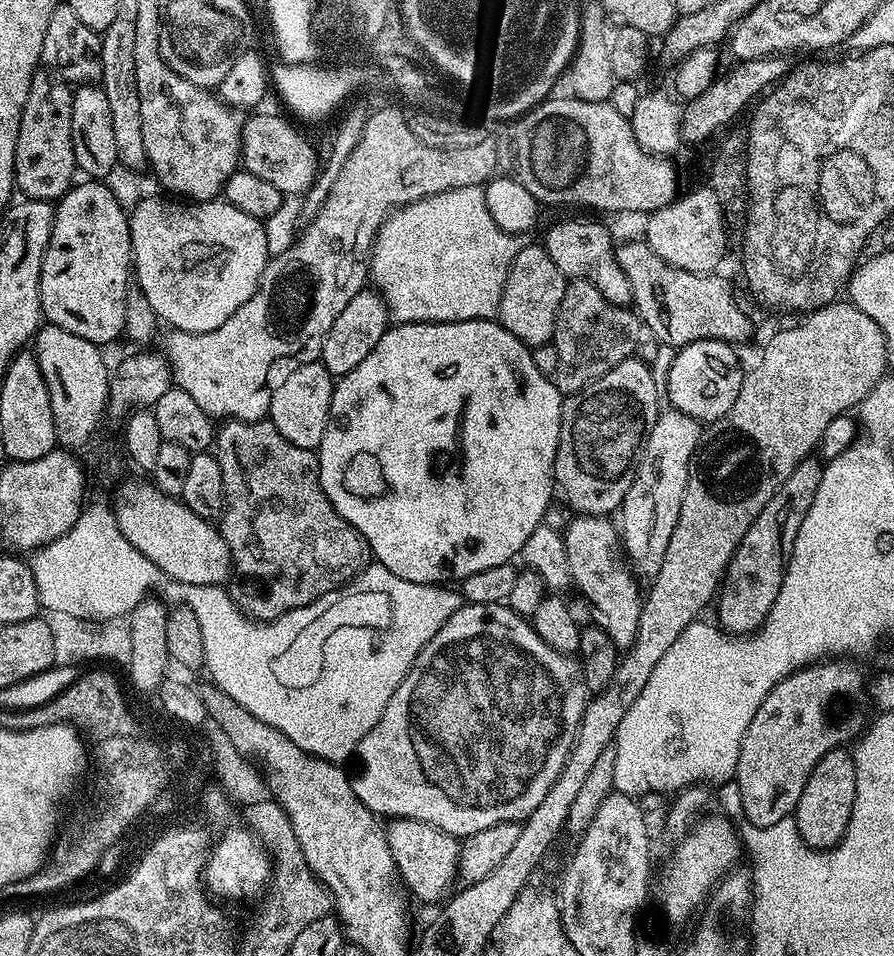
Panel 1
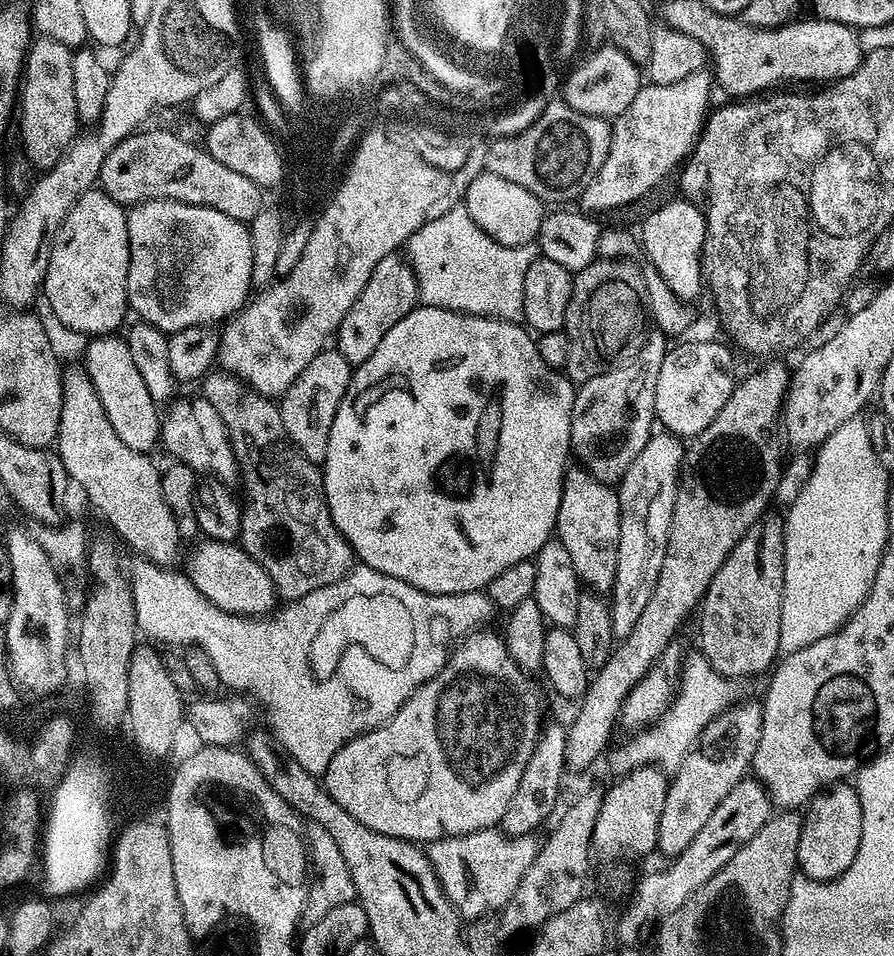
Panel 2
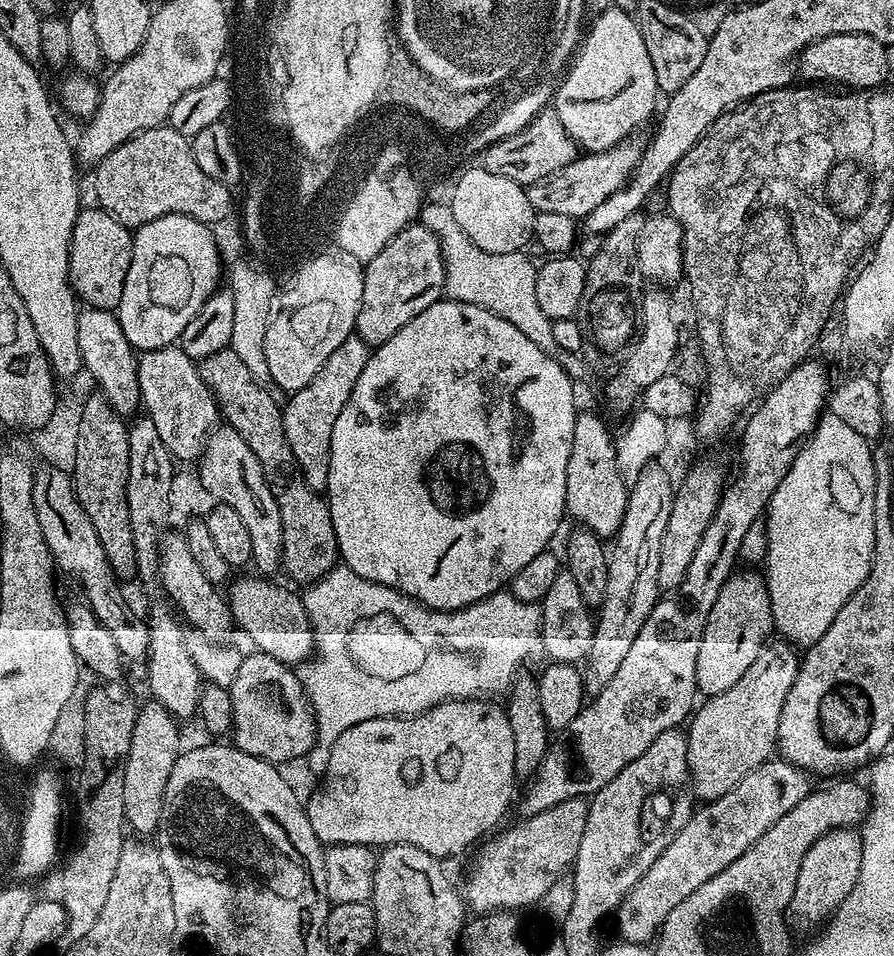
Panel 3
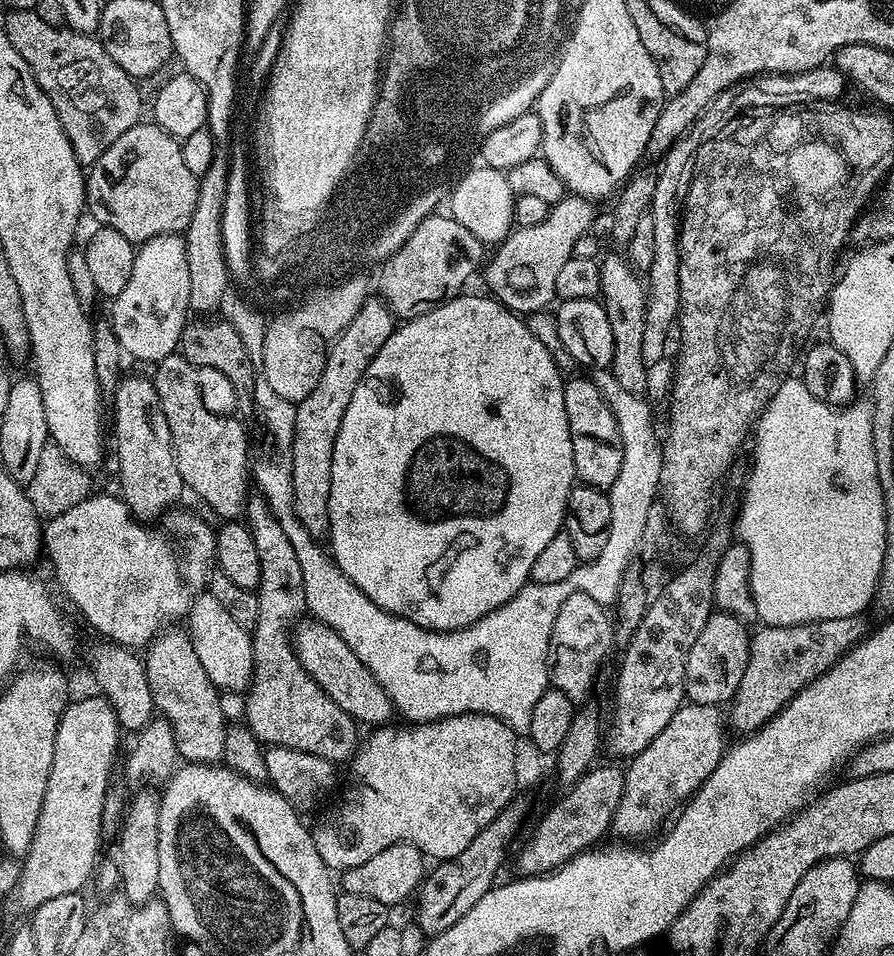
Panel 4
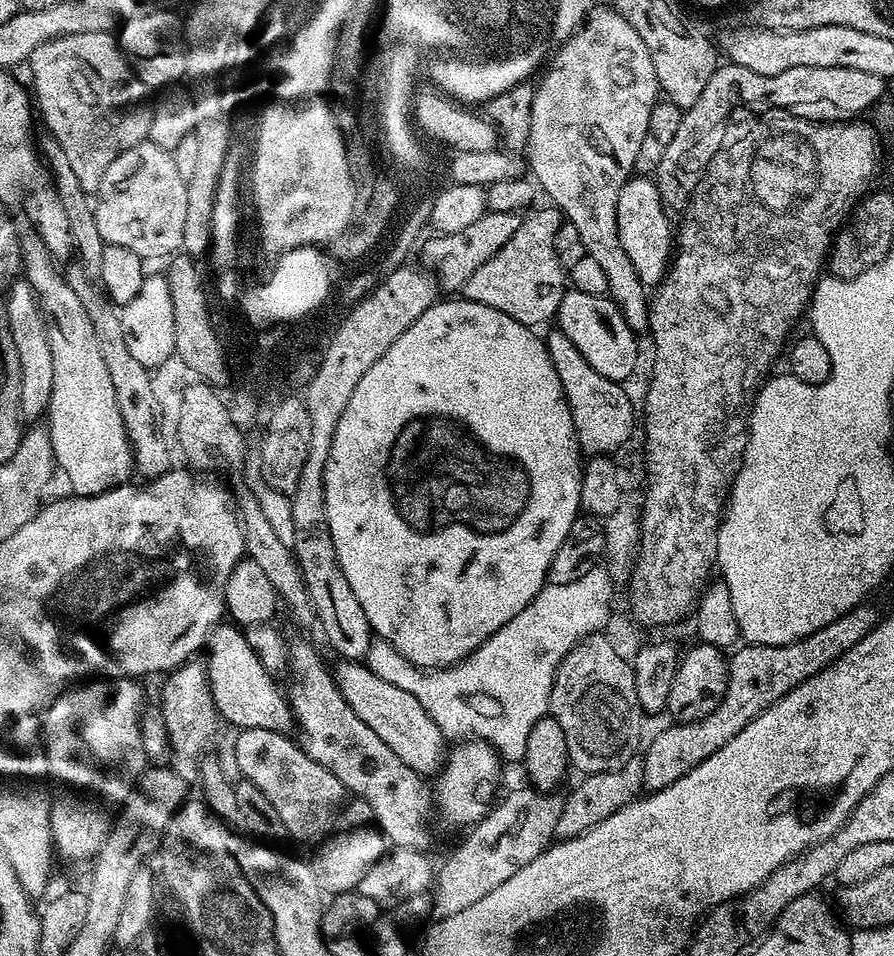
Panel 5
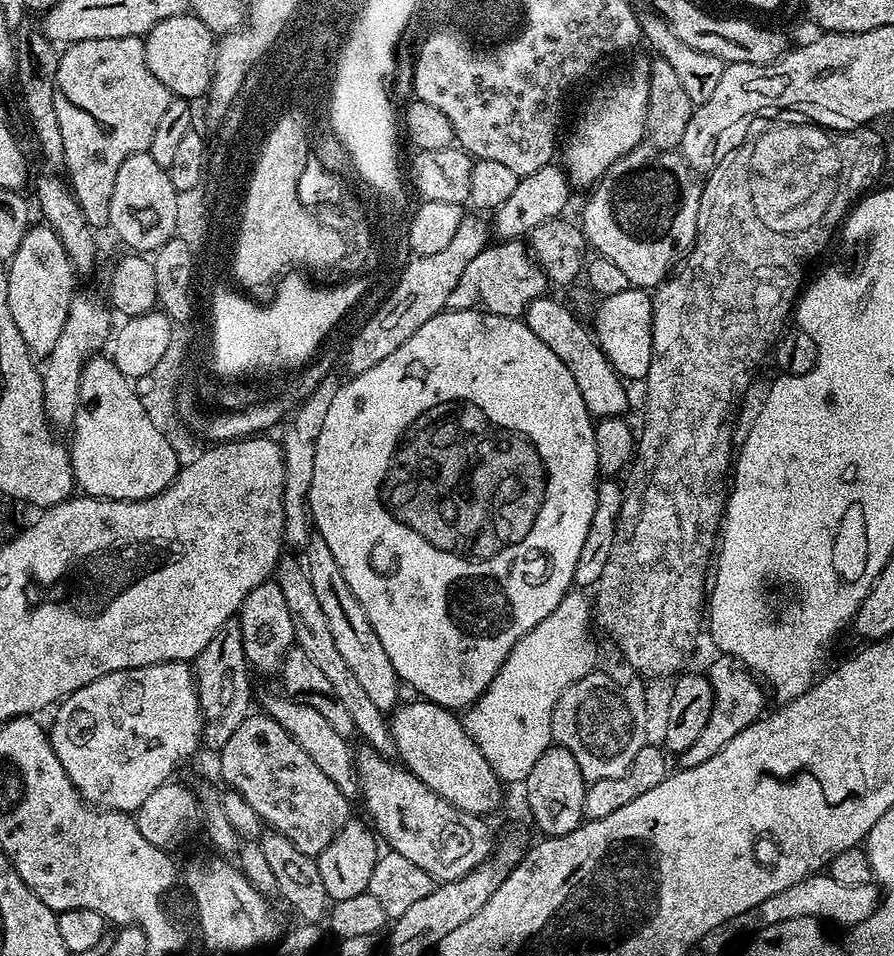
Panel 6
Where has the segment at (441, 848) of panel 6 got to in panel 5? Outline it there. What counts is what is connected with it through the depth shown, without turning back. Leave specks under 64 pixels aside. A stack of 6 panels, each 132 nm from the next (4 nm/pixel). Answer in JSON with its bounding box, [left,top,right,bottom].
[288,639,434,849]

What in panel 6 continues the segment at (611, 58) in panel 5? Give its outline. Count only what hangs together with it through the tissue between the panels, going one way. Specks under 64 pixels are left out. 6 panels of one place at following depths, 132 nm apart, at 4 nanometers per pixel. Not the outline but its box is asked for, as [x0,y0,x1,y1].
[562,60,650,189]

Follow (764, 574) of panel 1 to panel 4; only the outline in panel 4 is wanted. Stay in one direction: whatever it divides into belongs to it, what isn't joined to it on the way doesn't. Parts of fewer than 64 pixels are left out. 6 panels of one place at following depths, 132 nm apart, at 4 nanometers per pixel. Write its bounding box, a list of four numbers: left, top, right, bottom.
[684,610,750,706]

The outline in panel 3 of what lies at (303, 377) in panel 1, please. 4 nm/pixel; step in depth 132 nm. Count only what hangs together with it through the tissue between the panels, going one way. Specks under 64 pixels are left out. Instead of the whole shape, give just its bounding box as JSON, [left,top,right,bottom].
[283,336,370,493]

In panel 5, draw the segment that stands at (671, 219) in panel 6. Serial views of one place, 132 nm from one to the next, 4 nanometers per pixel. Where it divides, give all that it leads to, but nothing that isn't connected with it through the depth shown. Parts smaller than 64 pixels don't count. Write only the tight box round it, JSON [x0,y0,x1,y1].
[618,174,674,286]

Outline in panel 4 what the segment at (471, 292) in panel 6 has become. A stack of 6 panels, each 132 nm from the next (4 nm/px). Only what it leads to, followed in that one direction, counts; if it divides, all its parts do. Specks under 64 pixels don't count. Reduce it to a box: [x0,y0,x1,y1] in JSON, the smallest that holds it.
[484,194,596,313]

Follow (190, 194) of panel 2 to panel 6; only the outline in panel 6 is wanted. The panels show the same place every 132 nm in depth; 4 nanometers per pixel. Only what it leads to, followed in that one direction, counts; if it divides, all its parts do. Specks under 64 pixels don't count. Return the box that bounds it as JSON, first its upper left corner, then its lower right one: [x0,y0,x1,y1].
[108,152,181,254]

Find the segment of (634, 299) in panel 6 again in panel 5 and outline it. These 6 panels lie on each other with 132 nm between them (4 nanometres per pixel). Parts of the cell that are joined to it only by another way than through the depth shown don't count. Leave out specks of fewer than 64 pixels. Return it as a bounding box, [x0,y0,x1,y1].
[554,290,640,382]

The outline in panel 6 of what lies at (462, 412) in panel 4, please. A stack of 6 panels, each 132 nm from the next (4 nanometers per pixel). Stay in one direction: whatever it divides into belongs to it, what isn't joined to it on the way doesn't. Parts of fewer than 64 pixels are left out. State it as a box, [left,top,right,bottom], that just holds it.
[307,308,598,710]

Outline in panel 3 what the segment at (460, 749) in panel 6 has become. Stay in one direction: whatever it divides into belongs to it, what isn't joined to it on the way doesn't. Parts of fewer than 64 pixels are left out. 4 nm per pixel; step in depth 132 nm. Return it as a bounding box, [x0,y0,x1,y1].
[226,575,316,666]

